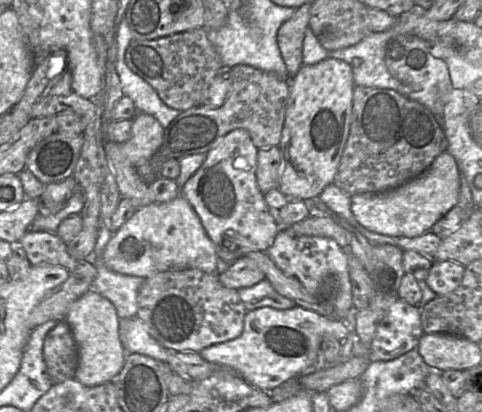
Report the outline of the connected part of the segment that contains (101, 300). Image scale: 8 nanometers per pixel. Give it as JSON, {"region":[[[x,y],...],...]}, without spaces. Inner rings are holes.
{"region":[[[91,288],[69,307],[64,320],[78,347],[78,366],[74,378],[87,387],[114,381],[127,355],[119,338],[119,317],[114,305]]]}

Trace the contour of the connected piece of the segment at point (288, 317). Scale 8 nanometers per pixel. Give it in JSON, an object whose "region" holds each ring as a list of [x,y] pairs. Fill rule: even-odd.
{"region":[[[294,306],[286,310],[262,307],[247,311],[241,335],[233,340],[211,345],[199,354],[206,361],[233,369],[243,380],[270,391],[285,382],[313,373],[321,343],[326,338],[342,341],[349,334],[347,325],[319,313]]]}

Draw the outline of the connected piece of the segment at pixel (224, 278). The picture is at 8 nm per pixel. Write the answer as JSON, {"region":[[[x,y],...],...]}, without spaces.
{"region":[[[247,257],[239,258],[217,273],[220,283],[231,289],[251,287],[265,280],[264,273]]]}

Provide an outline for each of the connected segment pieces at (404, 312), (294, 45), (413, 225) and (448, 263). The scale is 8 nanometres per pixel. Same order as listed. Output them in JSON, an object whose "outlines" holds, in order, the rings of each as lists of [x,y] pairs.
{"outlines":[[[[398,299],[378,324],[369,345],[371,361],[391,361],[416,349],[423,336],[419,309]]],[[[305,3],[297,8],[293,16],[282,24],[277,33],[278,46],[290,79],[303,65],[303,40],[309,24],[311,6],[311,3]]],[[[446,150],[440,153],[420,175],[405,184],[382,193],[351,196],[351,211],[364,228],[391,237],[416,237],[431,228],[450,209],[458,205],[461,172],[454,157]]],[[[451,260],[435,261],[424,284],[437,296],[449,294],[461,284],[464,270],[461,264]]]]}

